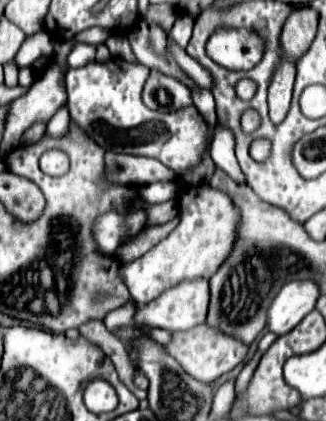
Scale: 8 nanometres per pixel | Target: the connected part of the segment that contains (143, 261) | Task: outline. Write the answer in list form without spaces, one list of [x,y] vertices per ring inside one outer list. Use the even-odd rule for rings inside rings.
[[[208,184],[182,186],[178,204],[182,220],[168,234],[168,238],[164,238],[138,260],[120,264],[122,280],[128,286],[132,300],[136,300],[138,304],[152,302],[154,298],[158,298],[158,294],[180,280],[192,280],[200,276],[212,278],[214,270],[220,266],[220,262],[226,260],[226,254],[230,254],[230,246],[236,238],[238,228],[238,210],[234,210],[234,204],[230,202],[230,198],[226,198],[226,194],[210,188]]]

